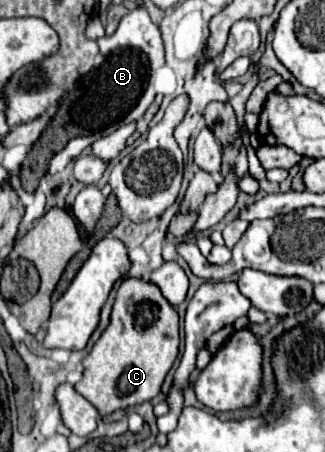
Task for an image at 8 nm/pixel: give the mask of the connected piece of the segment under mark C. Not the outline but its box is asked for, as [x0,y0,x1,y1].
[74,278,178,416]

